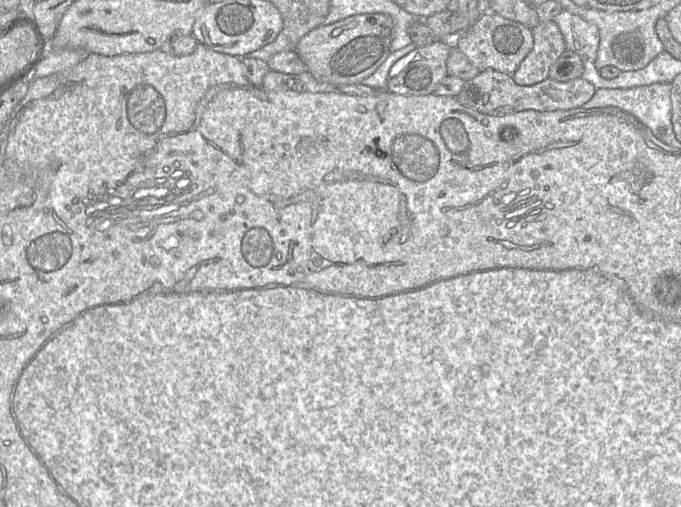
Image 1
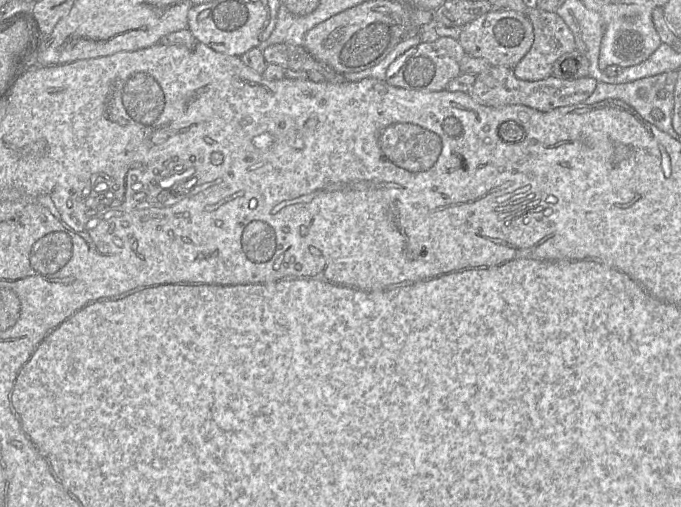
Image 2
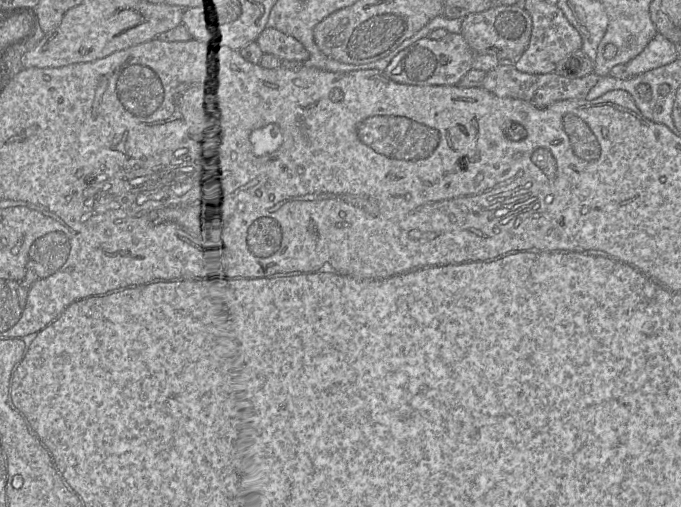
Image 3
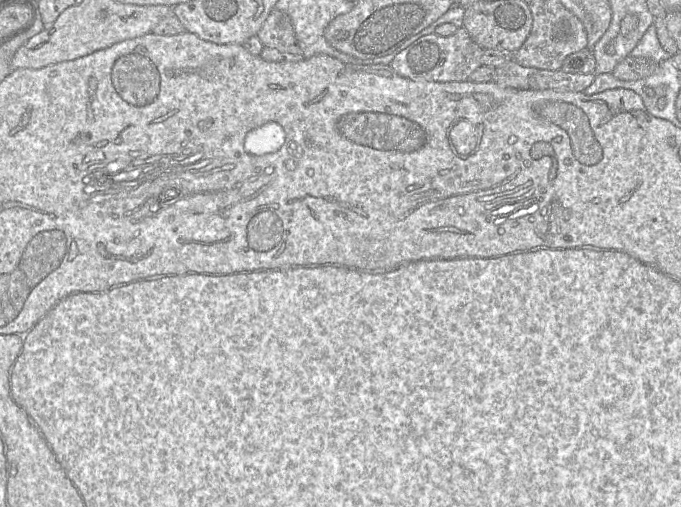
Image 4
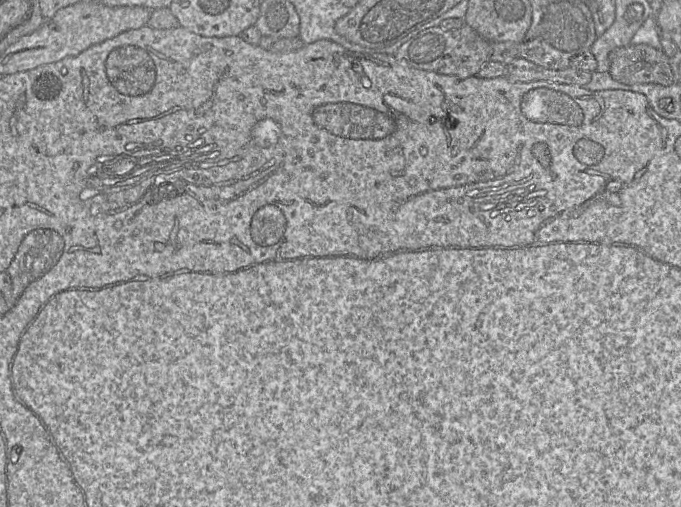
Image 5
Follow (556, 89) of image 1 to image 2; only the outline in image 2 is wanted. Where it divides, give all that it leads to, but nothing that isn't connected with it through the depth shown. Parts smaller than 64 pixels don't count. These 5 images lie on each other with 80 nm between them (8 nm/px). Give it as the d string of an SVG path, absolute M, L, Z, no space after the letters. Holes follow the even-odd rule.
M490 66L477 75L467 93L476 103L488 107L524 105L541 112L548 112L555 108L584 103L594 92L596 85L597 81L588 76L578 80L562 80L549 76L538 81L524 81L515 76L512 68Z

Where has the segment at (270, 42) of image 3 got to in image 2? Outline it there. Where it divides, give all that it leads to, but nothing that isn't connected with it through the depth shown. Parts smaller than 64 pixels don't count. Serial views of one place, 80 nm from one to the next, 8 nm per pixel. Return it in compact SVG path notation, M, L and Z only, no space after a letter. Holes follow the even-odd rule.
M281 43L268 46L263 50L267 64L276 64L283 69L322 74L326 82L346 83L345 73L338 73L315 59L303 46Z

